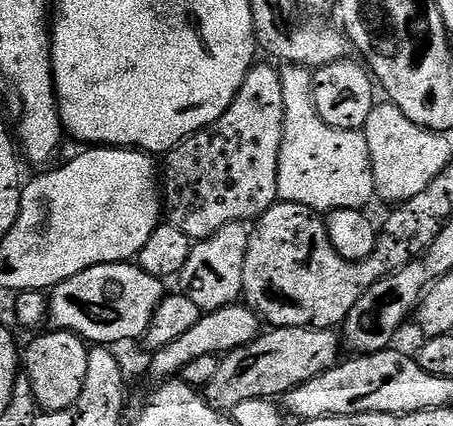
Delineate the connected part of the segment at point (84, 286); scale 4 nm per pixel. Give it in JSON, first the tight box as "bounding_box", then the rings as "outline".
{"bounding_box":[49,262,164,345],"outline":[[[137,262],[101,263],[92,269],[84,269],[84,273],[76,273],[76,277],[68,277],[60,286],[49,292],[49,322],[59,331],[71,331],[85,339],[90,345],[115,345],[125,339],[141,340],[145,336],[148,325],[164,298],[163,280],[144,273]]]}

